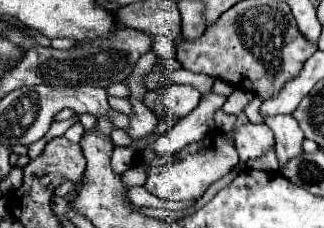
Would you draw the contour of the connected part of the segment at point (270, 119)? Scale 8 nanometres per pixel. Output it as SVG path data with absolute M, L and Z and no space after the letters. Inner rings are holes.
M290 114L266 116L264 124L274 132L276 154L278 154L280 166L284 166L290 158L302 154L304 134L302 134L302 130L298 130L298 122Z

